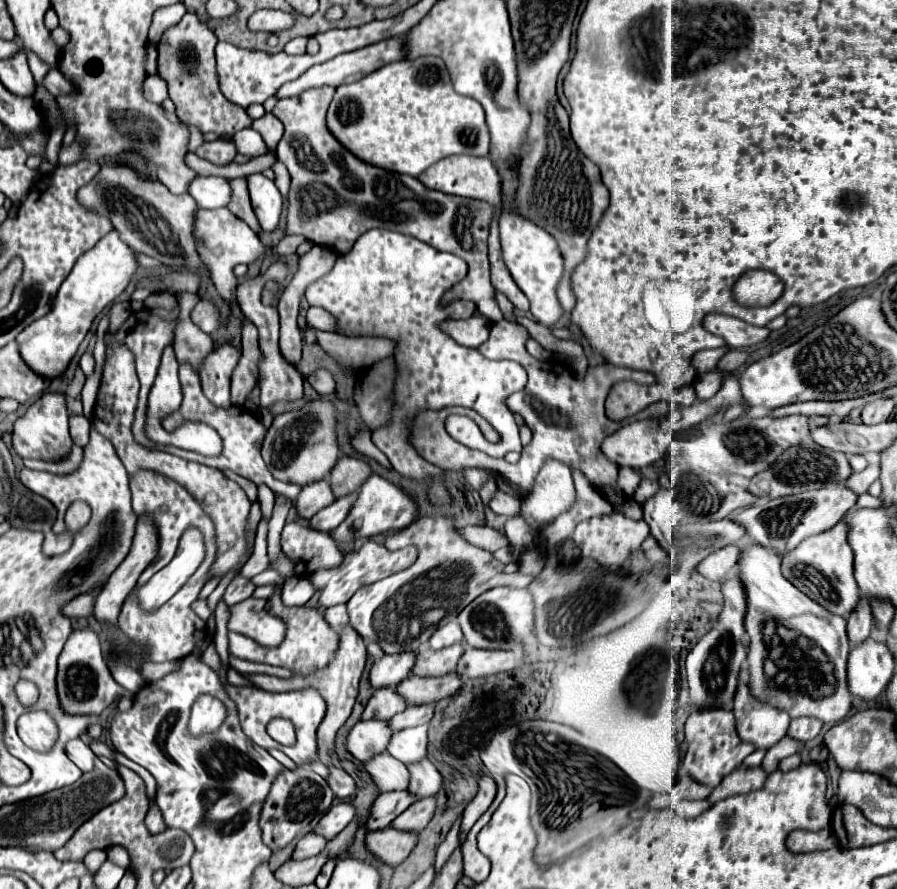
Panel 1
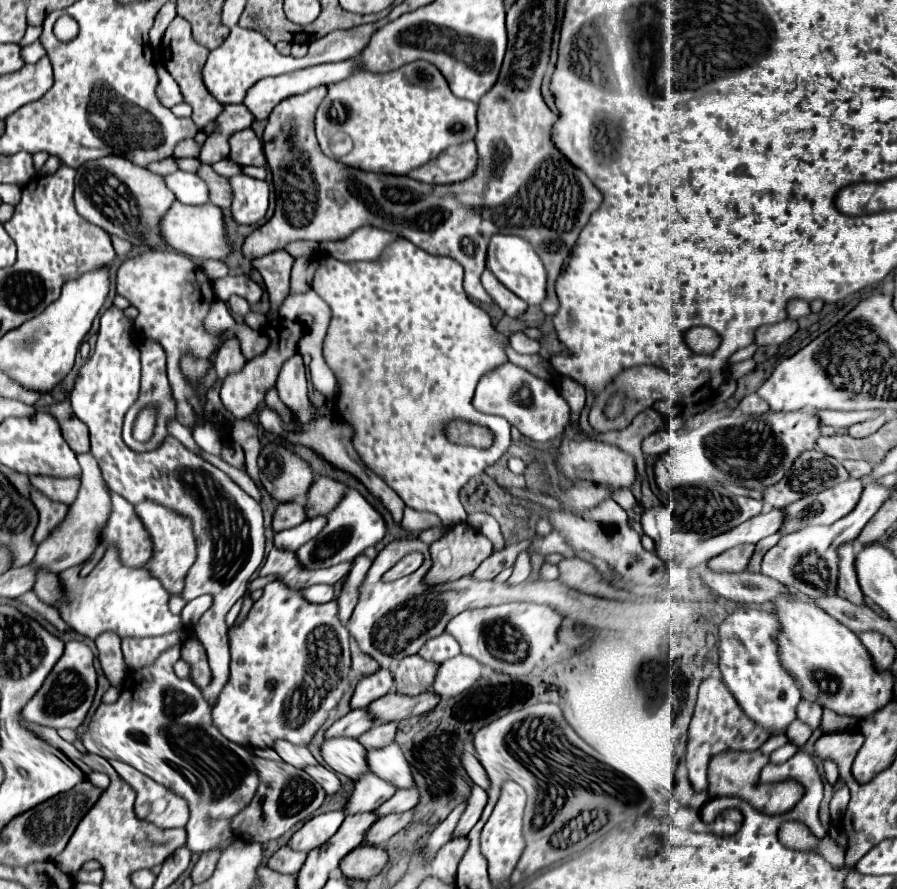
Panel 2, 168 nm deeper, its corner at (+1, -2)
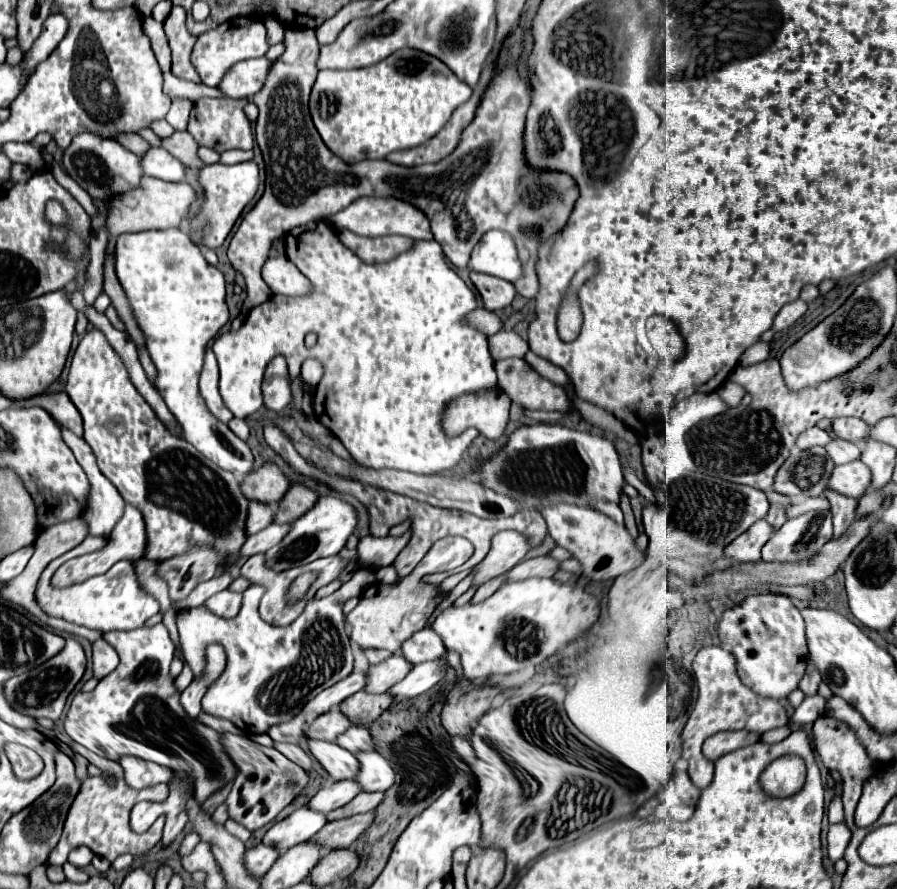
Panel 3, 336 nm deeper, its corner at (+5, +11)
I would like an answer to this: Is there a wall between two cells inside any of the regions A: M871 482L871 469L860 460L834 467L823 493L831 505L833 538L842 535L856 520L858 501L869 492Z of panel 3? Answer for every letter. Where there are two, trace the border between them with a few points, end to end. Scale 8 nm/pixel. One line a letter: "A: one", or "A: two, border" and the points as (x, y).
A: two, border (828, 486), (843, 494), (858, 500)

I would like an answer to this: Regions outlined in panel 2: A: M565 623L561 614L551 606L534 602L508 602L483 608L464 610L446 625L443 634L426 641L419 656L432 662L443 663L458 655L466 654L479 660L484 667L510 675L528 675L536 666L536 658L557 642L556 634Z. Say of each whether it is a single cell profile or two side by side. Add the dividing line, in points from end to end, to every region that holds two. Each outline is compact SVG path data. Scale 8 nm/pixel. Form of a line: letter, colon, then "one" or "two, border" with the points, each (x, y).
A: two, border (445, 632), (447, 631), (455, 638), (461, 652)

